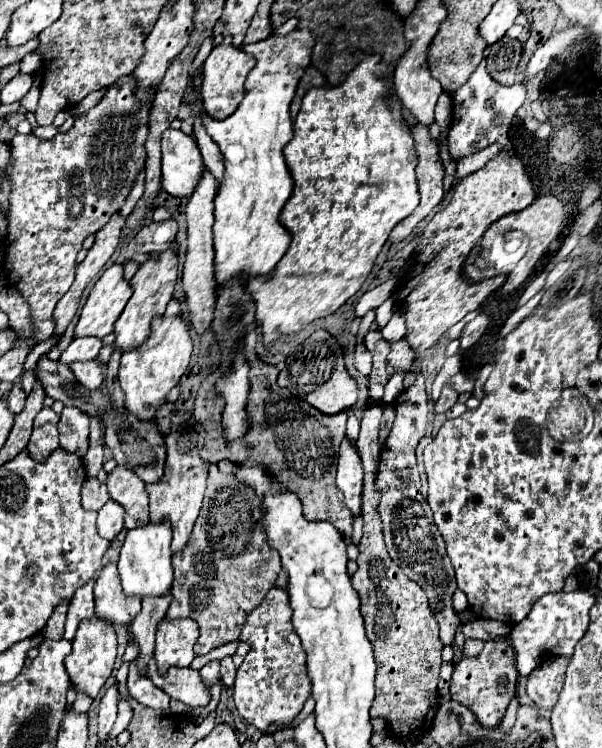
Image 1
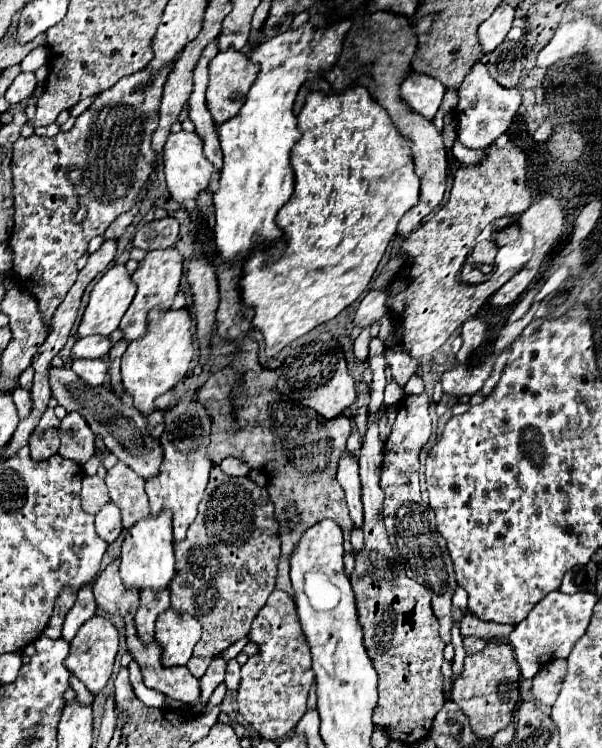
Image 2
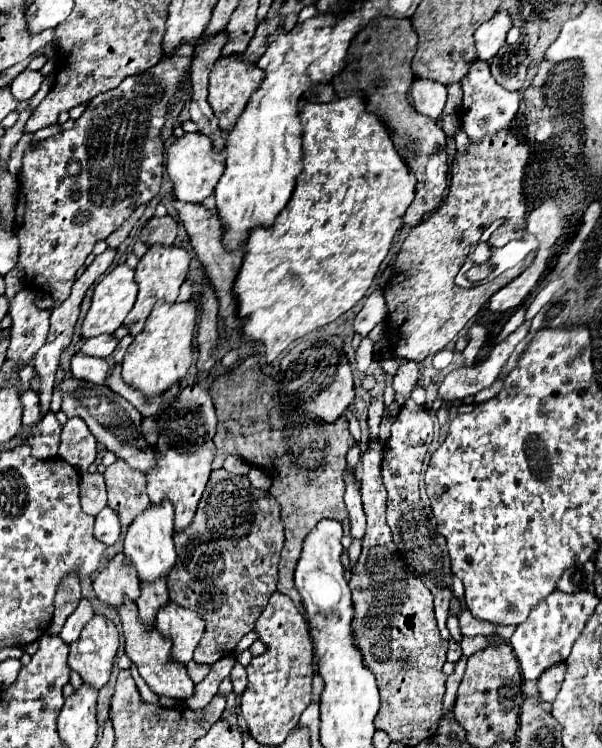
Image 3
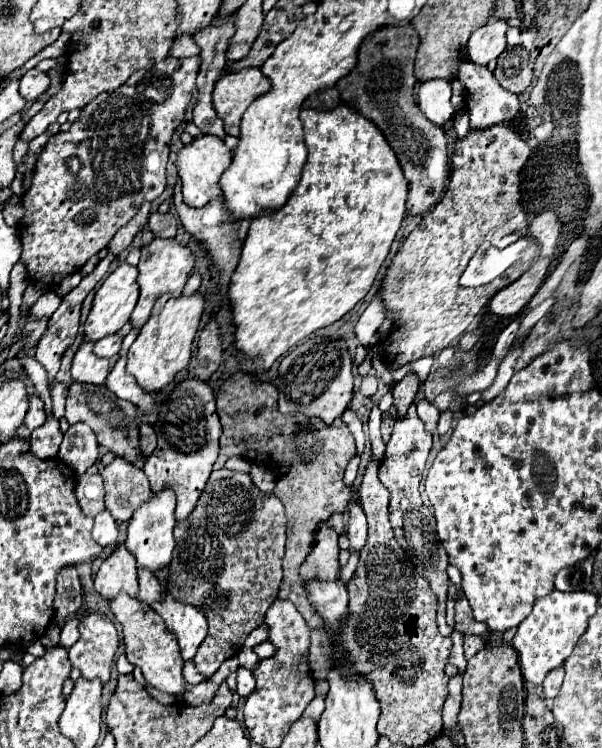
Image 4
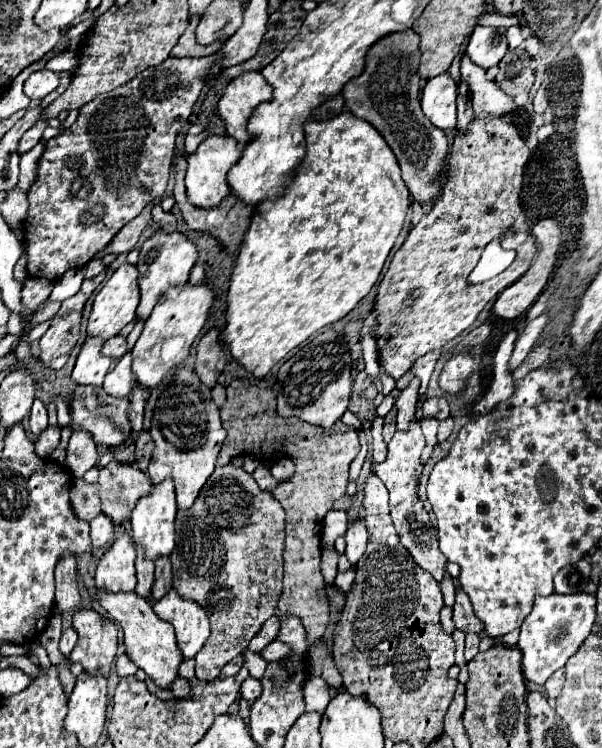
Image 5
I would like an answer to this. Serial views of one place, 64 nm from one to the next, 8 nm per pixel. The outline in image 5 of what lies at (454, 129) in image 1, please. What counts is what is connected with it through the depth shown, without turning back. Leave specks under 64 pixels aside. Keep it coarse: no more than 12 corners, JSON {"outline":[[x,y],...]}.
{"outline":[[468,56],[462,82],[468,84],[476,118],[514,112],[514,98]]}

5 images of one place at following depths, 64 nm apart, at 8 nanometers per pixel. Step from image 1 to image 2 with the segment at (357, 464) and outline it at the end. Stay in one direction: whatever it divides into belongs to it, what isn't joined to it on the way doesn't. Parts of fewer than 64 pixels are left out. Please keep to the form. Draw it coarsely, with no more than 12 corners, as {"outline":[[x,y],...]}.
{"outline":[[348,450],[338,464],[338,482],[354,526],[362,526],[358,460]]}

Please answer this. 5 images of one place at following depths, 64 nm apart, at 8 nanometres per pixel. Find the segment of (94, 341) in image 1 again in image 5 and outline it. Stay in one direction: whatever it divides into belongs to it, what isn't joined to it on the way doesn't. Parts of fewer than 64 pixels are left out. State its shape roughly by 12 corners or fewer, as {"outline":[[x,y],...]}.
{"outline":[[118,334],[106,340],[102,352],[110,358],[122,358],[126,338]]}

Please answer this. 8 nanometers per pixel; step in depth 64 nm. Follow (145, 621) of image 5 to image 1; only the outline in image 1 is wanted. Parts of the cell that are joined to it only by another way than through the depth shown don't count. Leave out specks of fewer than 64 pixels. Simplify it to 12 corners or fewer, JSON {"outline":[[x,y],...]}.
{"outline":[[150,660],[148,676],[170,698],[200,708],[210,686],[192,668],[160,676]]}

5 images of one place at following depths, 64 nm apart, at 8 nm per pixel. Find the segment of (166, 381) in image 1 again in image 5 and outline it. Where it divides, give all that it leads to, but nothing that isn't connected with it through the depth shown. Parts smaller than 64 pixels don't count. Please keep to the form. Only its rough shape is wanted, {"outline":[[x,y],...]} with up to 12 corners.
{"outline":[[206,284],[170,288],[132,348],[156,388],[188,358],[212,304]]}

